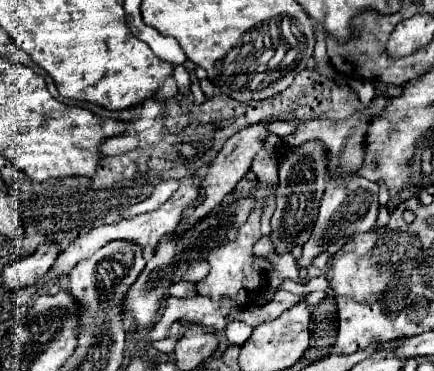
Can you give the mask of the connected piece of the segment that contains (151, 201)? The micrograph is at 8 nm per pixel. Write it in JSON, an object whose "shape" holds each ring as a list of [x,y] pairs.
{"shape":[[[166,181],[166,183],[158,185],[148,199],[144,199],[142,203],[136,203],[132,207],[126,207],[122,211],[122,219],[130,219],[130,217],[136,217],[136,215],[142,215],[144,211],[152,211],[152,209],[160,207],[172,195],[172,191],[178,189],[178,185],[180,185],[178,181]]]}

